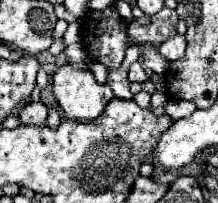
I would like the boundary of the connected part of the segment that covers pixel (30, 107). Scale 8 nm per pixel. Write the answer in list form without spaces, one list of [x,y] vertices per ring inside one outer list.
[[[30,102],[24,106],[20,112],[22,124],[36,124],[36,126],[46,126],[48,120],[48,108],[42,102]]]

